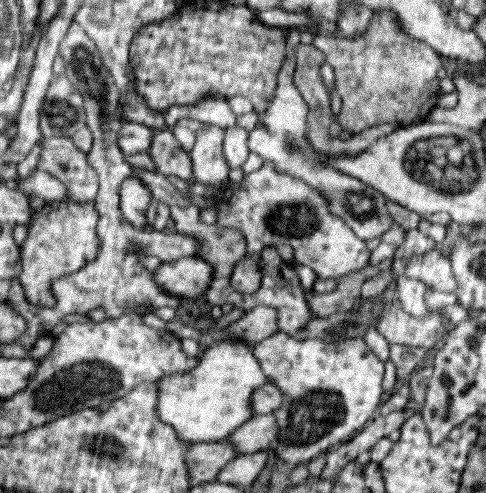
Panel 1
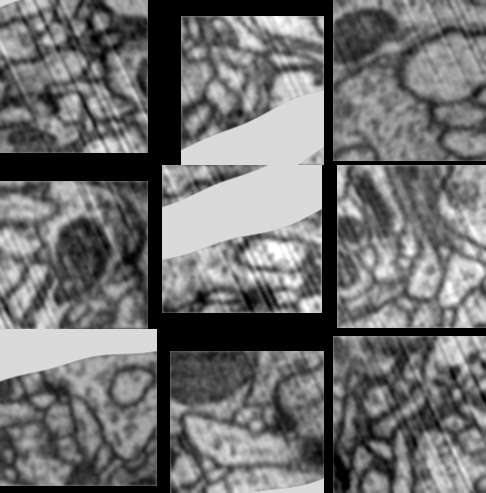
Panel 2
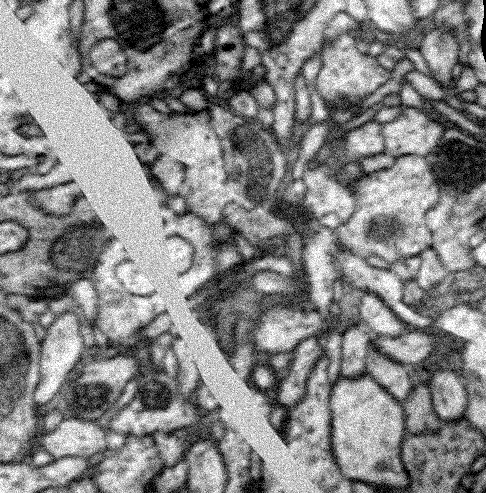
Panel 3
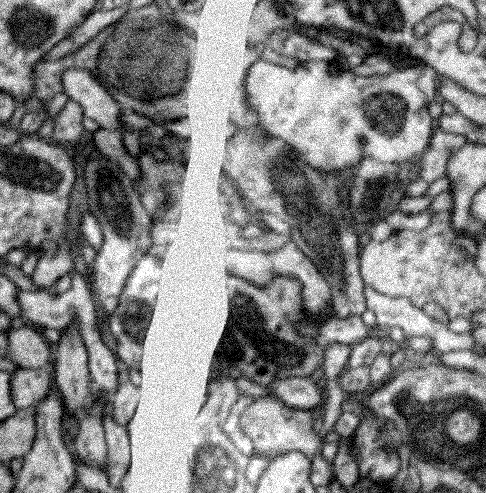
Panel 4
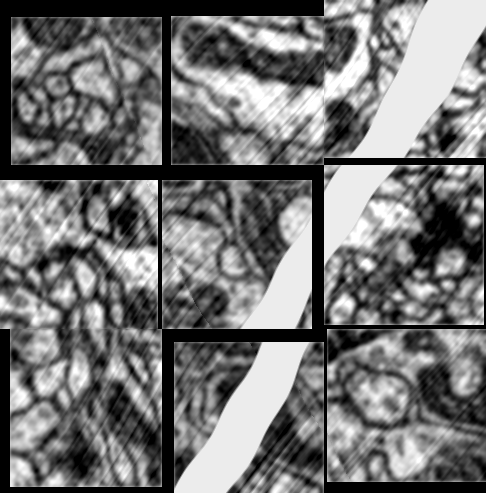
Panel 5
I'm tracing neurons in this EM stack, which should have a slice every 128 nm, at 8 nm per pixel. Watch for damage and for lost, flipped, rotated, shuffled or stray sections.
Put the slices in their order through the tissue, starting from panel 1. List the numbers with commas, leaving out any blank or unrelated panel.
1, 2, 3, 4, 5

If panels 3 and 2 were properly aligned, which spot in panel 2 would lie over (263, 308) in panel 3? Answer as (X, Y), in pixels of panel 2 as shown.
(57, 470)

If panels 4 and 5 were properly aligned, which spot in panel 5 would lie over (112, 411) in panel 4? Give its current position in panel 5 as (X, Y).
(140, 391)

